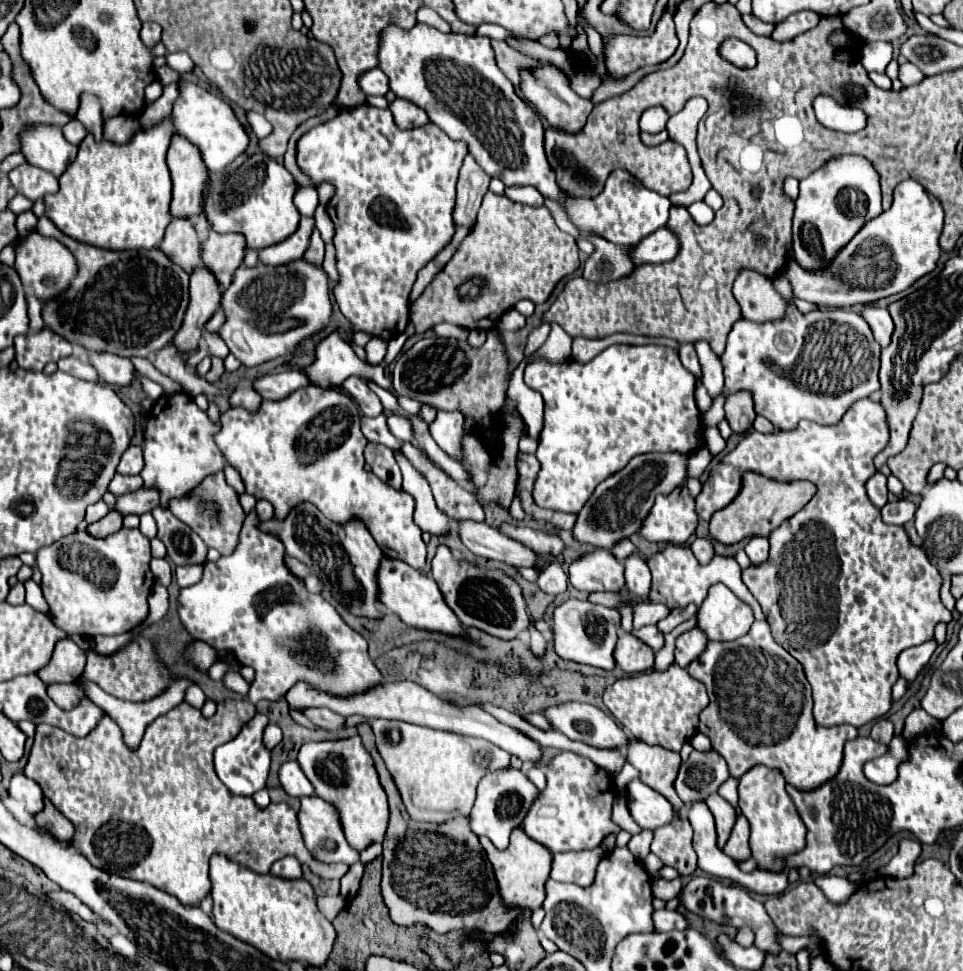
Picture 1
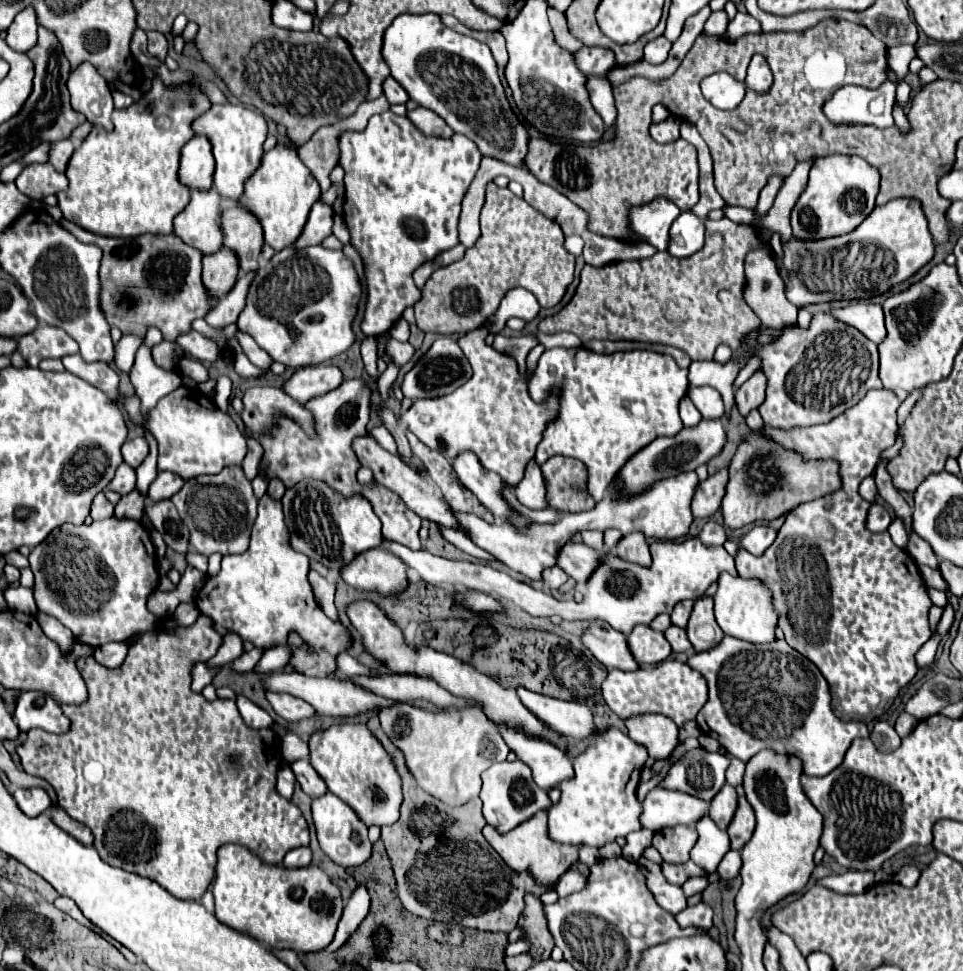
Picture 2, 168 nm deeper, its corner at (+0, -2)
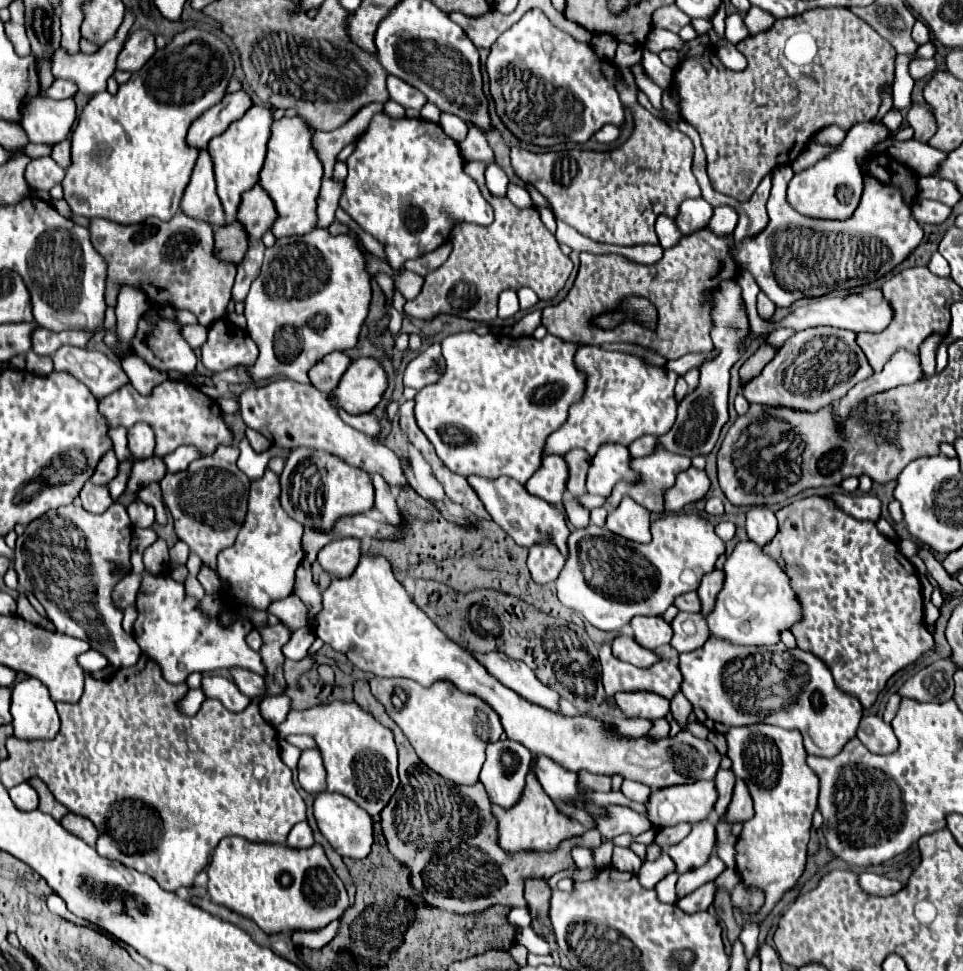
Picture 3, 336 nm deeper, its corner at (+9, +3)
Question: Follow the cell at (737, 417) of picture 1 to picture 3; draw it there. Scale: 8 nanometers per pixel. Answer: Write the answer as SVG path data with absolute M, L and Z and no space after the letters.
M761 344L761 346L759 346L759 350L757 350L753 356L749 356L749 358L743 362L743 366L739 368L741 386L743 386L743 384L747 384L747 382L751 382L753 378L757 378L757 376L761 374L763 366L773 358L773 354L775 354L775 352L777 352L777 350L775 350L773 346L765 346L765 344Z

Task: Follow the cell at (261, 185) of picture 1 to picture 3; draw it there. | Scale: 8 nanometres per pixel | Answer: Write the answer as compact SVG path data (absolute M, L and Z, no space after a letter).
M281 118L271 126L271 138L267 144L267 156L259 174L259 186L269 194L275 204L277 218L271 224L275 238L301 236L315 228L315 206L323 166L311 148L311 130L301 118Z

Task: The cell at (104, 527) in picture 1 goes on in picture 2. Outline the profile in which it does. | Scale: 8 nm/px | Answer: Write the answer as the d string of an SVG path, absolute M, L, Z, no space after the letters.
M138 489L130 491L130 495L124 495L118 505L116 505L116 517L128 517L128 519L136 519L140 521L142 515L144 515L144 501L146 501L146 495L140 493Z

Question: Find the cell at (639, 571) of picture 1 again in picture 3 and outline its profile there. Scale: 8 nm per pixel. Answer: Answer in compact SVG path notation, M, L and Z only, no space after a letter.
M623 498L617 510L613 510L607 516L607 528L613 534L619 534L627 540L639 542L639 544L649 544L651 534L649 534L649 524L651 516L645 512L643 506L633 502L631 498Z

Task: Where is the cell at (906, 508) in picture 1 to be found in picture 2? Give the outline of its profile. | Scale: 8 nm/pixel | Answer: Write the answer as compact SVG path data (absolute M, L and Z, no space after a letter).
M872 503L870 505L870 511L868 511L868 519L866 519L866 529L868 531L876 531L876 533L882 533L882 531L888 531L888 525L890 523L892 523L890 513L882 505Z

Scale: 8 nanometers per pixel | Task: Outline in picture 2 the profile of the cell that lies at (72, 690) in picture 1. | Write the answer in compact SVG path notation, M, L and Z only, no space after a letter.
M200 615L196 619L194 625L190 627L180 627L176 631L176 635L162 635L158 631L150 631L144 633L136 643L130 645L128 655L124 659L124 663L118 669L106 669L100 663L94 661L94 657L86 657L80 663L82 669L82 677L88 685L88 701L82 705L64 705L62 710L67 713L67 717L71 721L70 731L64 735L54 735L54 733L46 733L42 729L32 729L28 731L28 739L24 743L20 743L16 747L16 753L22 761L22 767L26 773L34 775L34 777L42 777L46 779L58 795L60 807L76 821L84 823L86 827L92 829L94 833L94 847L98 849L100 857L114 865L114 867L122 867L126 871L134 871L142 877L150 877L152 881L156 881L158 885L162 885L166 891L170 891L174 897L178 899L200 899L204 895L204 891L208 889L208 885L214 879L214 867L216 867L216 851L218 847L226 845L226 843L238 843L248 847L250 851L254 851L256 855L260 855L262 861L270 863L270 865L280 865L284 855L292 849L292 847L300 847L300 845L308 845L308 823L302 815L302 811L286 797L282 797L276 791L276 773L280 771L280 763L282 763L282 755L280 755L280 747L278 747L278 739L272 737L272 745L266 741L266 735L270 731L252 731L250 727L246 727L246 723L242 721L236 703L232 703L230 699L216 699L216 701L206 701L200 693L194 693L190 689L190 663L194 661L204 661L216 655L218 647L222 645L222 635L218 635L218 631L214 631L214 625L210 623L210 619L206 619L204 615Z

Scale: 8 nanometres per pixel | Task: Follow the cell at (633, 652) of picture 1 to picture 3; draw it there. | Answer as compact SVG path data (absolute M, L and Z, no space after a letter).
M635 616L631 620L633 638L637 644L641 644L647 650L655 650L663 644L669 644L671 638L671 626L663 622L663 618L647 618L647 616Z

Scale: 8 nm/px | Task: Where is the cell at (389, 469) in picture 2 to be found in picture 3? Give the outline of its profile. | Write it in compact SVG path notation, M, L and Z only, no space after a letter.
M277 380L267 386L249 386L241 392L239 398L243 422L263 434L271 444L279 448L297 448L311 446L317 450L331 452L345 460L347 464L365 470L367 474L381 474L391 488L403 490L407 486L405 476L401 474L399 458L379 440L365 436L351 426L347 426L337 410L333 410L323 392L315 390L311 384L299 384L293 380Z

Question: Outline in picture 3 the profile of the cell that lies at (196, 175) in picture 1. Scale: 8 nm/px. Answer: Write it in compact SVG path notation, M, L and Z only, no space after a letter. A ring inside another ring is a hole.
M231 79L226 89L225 98L211 106L205 114L201 114L197 120L193 120L193 126L187 134L187 144L197 150L207 150L207 144L217 134L225 132L231 122L241 118L245 110L251 106L249 96L241 89L241 82ZM238 91L239 92L236 92ZM232 93L233 94L229 94Z

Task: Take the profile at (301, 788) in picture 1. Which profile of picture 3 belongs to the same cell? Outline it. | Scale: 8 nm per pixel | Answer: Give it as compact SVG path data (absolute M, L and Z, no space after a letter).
M317 748L301 752L297 770L299 770L299 784L301 784L301 788L305 792L319 794L319 792L323 792L327 788L327 784L325 784L325 768L323 768L321 754L319 754Z

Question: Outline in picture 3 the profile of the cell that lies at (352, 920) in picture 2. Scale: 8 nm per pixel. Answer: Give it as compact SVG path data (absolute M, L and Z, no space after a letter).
M339 920L331 922L321 932L295 932L293 942L295 942L295 946L305 946L305 948L311 948L311 950L319 950L335 938L337 930L339 930Z

